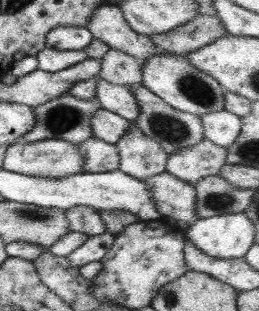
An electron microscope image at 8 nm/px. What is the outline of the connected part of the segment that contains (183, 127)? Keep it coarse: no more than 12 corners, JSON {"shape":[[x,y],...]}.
{"shape":[[128,84],[136,126],[168,155],[205,138],[196,114]]}

